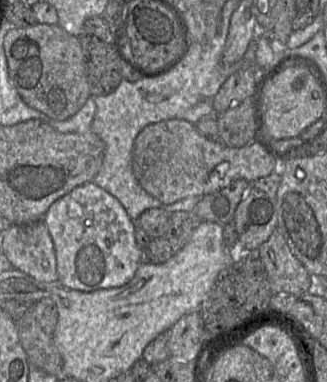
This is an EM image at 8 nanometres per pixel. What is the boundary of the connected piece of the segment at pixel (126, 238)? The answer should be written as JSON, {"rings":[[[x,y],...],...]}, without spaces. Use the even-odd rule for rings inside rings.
{"rings":[[[88,182],[56,200],[44,218],[52,237],[59,283],[73,290],[93,292],[121,287],[133,279],[144,260],[136,241],[136,222],[110,193]]]}

